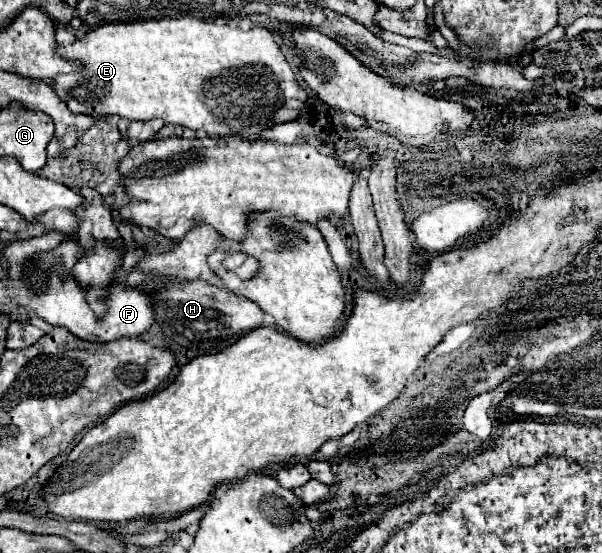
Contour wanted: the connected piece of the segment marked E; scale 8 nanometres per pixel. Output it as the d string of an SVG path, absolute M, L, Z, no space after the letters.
M178 17L178 19L148 19L148 21L132 21L132 23L106 23L100 25L92 31L88 31L82 39L78 37L74 43L58 43L58 53L62 57L68 59L78 59L84 69L80 73L68 73L68 75L58 75L52 79L52 89L56 89L58 97L68 105L68 109L72 109L74 113L88 113L88 115L118 115L130 121L148 121L154 117L164 119L164 123L172 123L172 125L180 125L180 127L188 127L194 131L206 131L208 135L218 135L218 137L240 137L240 139L250 139L250 137L258 137L266 127L278 125L278 123L288 123L292 119L298 117L300 109L306 105L306 91L298 85L292 67L288 65L288 61L284 59L284 55L280 53L278 43L274 41L272 33L266 31L262 25L254 25L248 31L242 31L240 27L230 27L230 25L216 25L216 23L206 23L200 21L196 17Z

